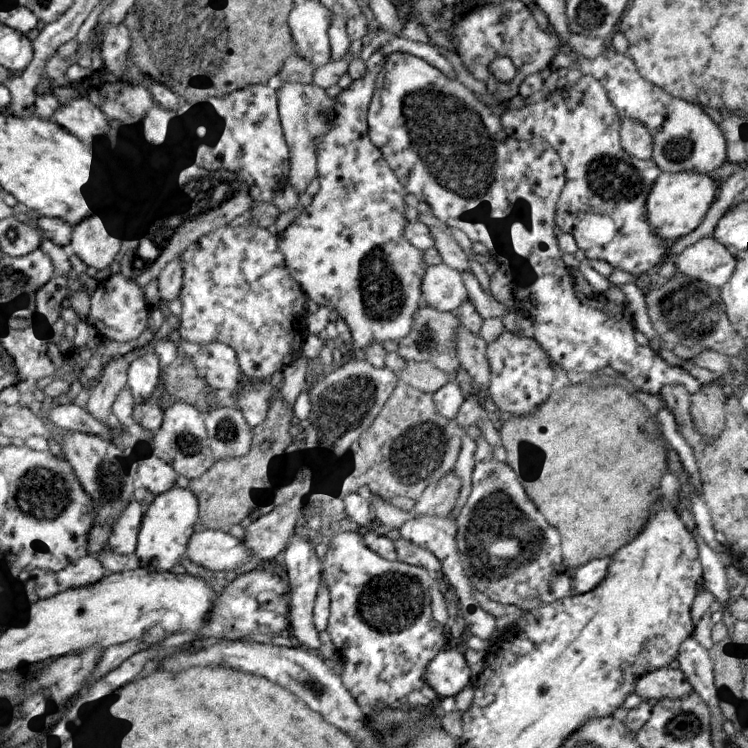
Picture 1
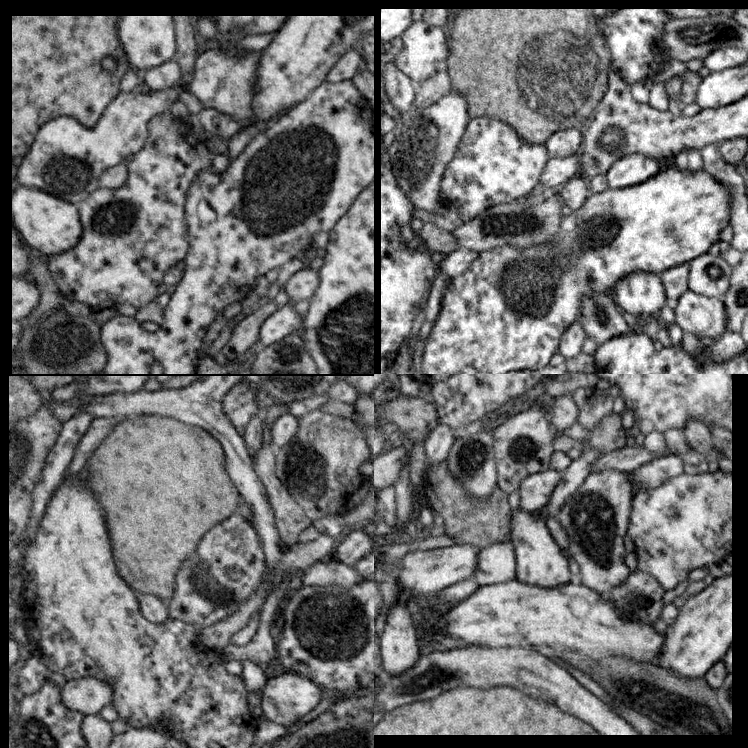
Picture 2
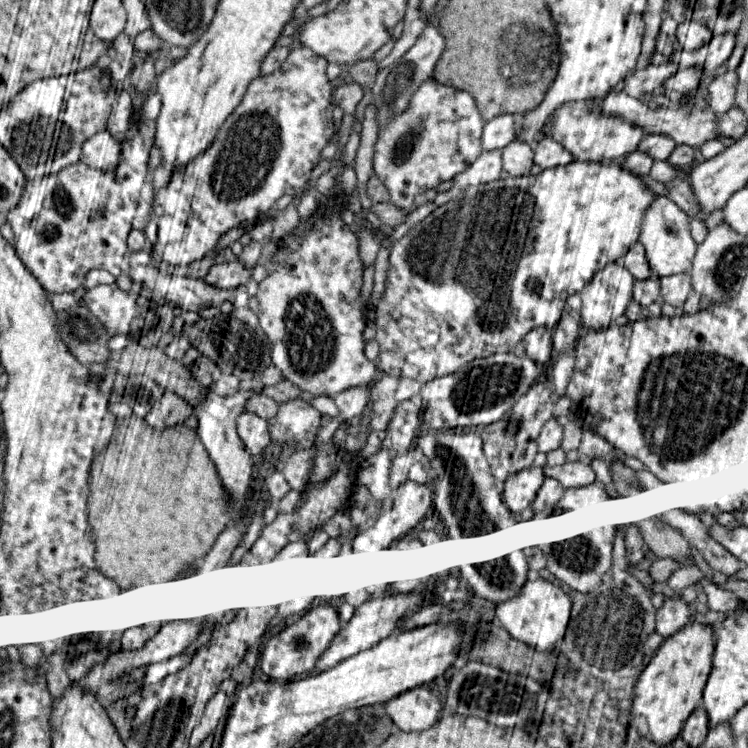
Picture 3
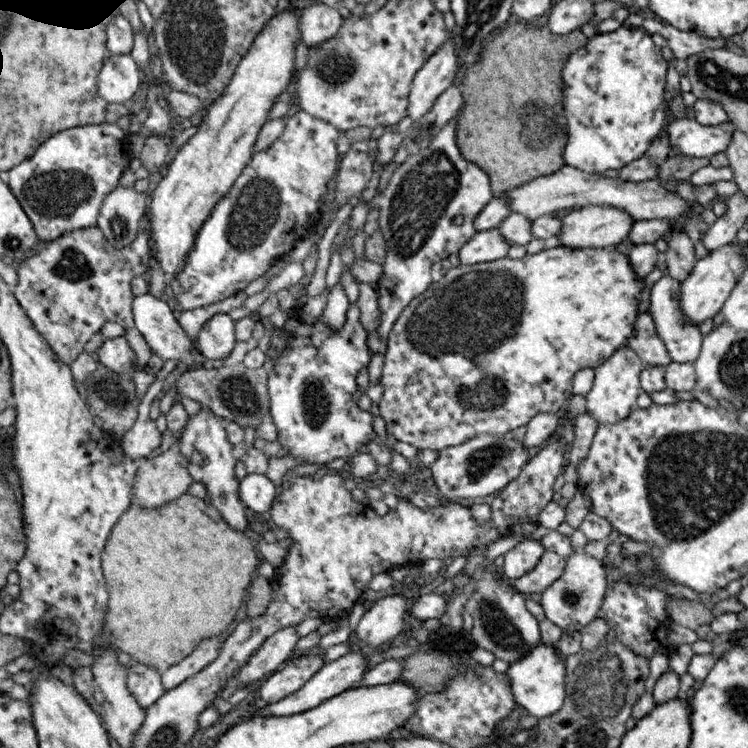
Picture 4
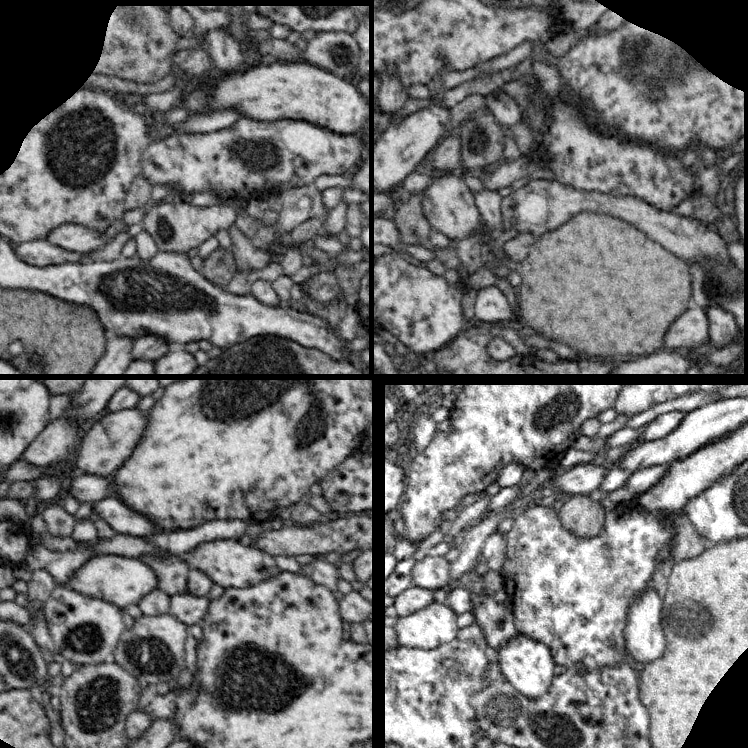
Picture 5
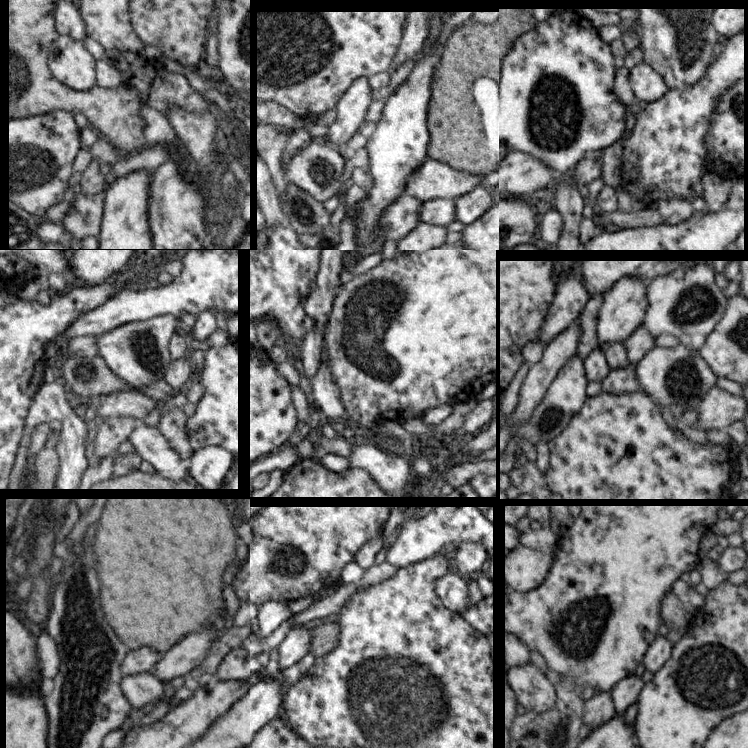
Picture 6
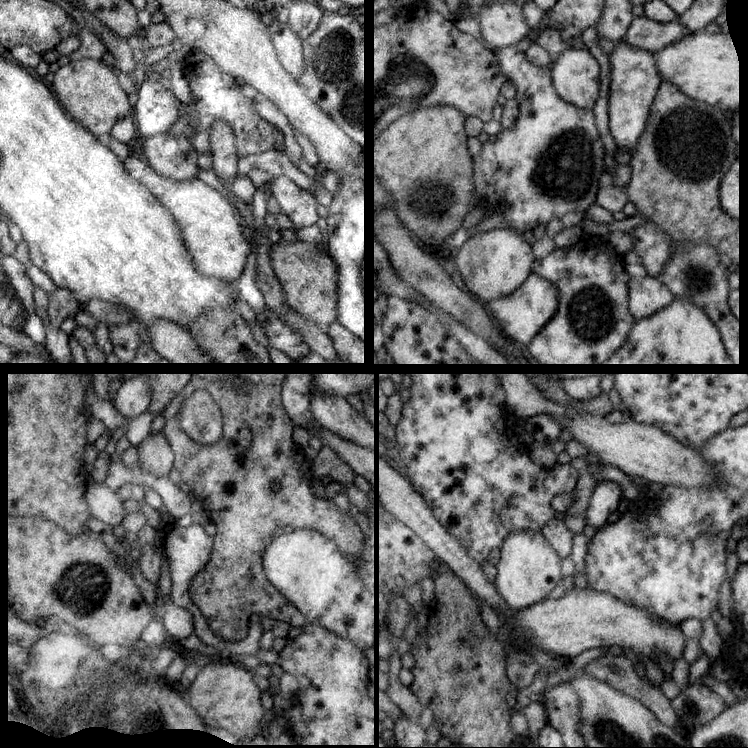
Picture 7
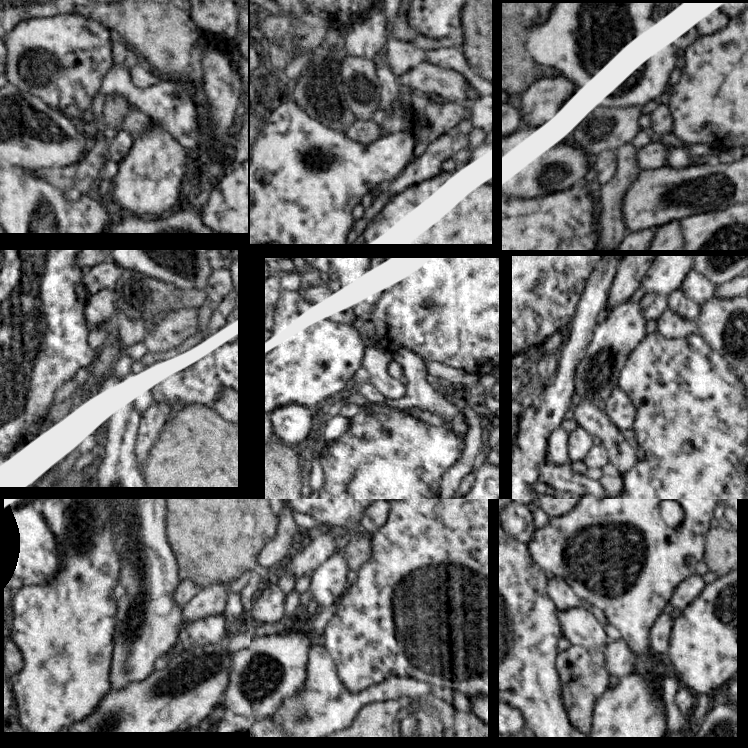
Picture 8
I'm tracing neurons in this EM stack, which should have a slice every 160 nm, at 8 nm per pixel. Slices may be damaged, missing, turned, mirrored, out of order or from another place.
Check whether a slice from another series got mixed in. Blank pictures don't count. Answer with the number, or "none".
7

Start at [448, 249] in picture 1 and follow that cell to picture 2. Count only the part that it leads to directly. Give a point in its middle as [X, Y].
[245, 335]

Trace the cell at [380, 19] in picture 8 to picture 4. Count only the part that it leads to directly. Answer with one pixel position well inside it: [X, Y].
[437, 73]

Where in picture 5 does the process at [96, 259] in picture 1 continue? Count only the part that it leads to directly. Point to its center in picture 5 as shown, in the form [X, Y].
[230, 563]

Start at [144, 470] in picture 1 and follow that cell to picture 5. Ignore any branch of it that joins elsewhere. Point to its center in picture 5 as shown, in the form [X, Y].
[433, 572]

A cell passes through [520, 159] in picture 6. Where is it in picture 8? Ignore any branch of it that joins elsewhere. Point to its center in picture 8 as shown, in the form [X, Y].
[540, 106]

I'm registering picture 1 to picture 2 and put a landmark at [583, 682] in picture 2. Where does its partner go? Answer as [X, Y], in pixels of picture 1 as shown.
[122, 667]

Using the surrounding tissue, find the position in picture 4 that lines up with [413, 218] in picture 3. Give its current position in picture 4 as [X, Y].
[427, 284]

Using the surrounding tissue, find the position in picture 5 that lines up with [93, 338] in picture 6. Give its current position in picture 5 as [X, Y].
[444, 145]

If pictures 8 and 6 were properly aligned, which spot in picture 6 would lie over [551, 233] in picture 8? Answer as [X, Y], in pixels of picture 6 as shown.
[489, 291]

